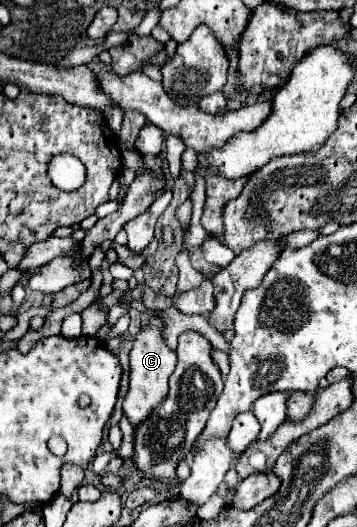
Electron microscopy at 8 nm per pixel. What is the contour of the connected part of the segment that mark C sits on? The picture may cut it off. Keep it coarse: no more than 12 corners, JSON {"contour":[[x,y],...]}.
{"contour":[[151,317],[129,351],[123,411],[137,427],[165,399],[177,365]]}

